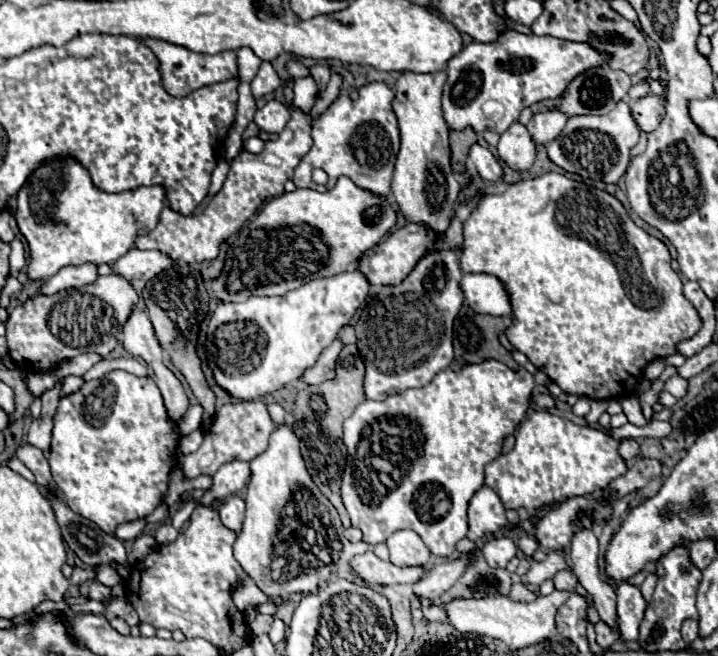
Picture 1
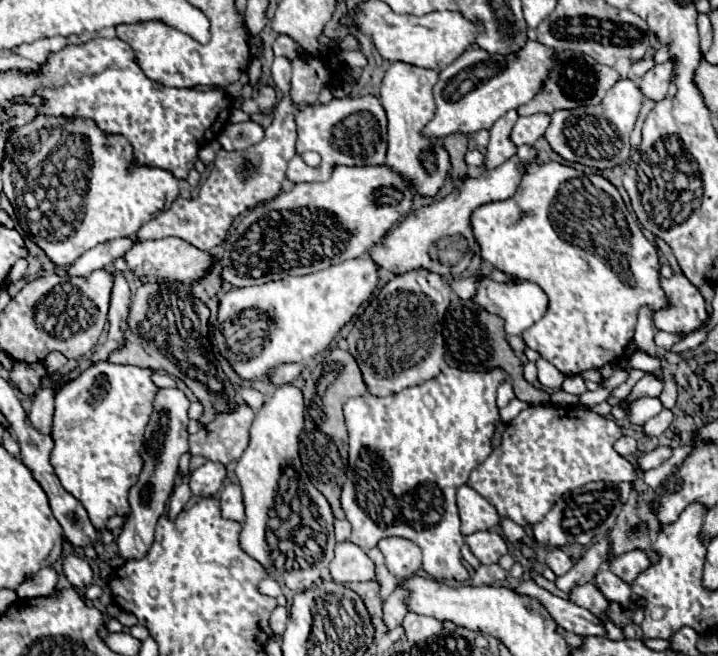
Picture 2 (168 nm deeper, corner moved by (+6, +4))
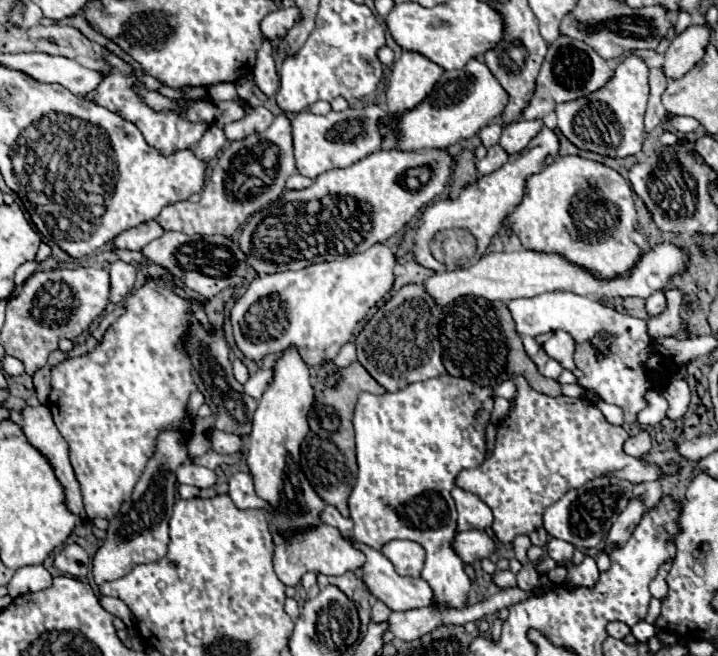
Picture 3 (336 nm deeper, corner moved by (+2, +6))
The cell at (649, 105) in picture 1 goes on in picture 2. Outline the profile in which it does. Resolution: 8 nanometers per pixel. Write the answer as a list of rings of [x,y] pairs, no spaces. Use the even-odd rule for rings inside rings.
[[[666,60],[662,64],[656,64],[652,70],[648,70],[642,78],[638,78],[638,88],[646,98],[658,102],[666,98],[672,78],[674,78],[674,60]]]

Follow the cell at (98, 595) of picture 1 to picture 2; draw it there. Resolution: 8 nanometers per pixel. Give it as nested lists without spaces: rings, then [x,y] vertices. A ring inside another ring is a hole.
[[[68,554],[68,556],[64,556],[62,564],[64,564],[64,576],[68,578],[68,582],[74,588],[82,590],[92,584],[92,568],[86,558],[78,558],[76,554]]]

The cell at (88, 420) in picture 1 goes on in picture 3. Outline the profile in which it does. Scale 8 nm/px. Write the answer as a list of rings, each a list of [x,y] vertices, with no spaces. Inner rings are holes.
[[[172,278],[152,280],[132,292],[124,302],[124,316],[120,316],[106,332],[104,340],[82,358],[70,358],[60,362],[52,370],[52,392],[48,398],[48,410],[54,416],[54,424],[70,446],[70,464],[74,468],[76,480],[82,488],[84,508],[88,520],[114,518],[128,498],[146,468],[150,454],[154,452],[154,438],[158,430],[168,426],[182,428],[184,440],[192,434],[192,422],[186,412],[188,394],[196,390],[192,382],[190,358],[182,350],[182,338],[188,332],[192,320],[190,302],[178,298],[170,290]]]

